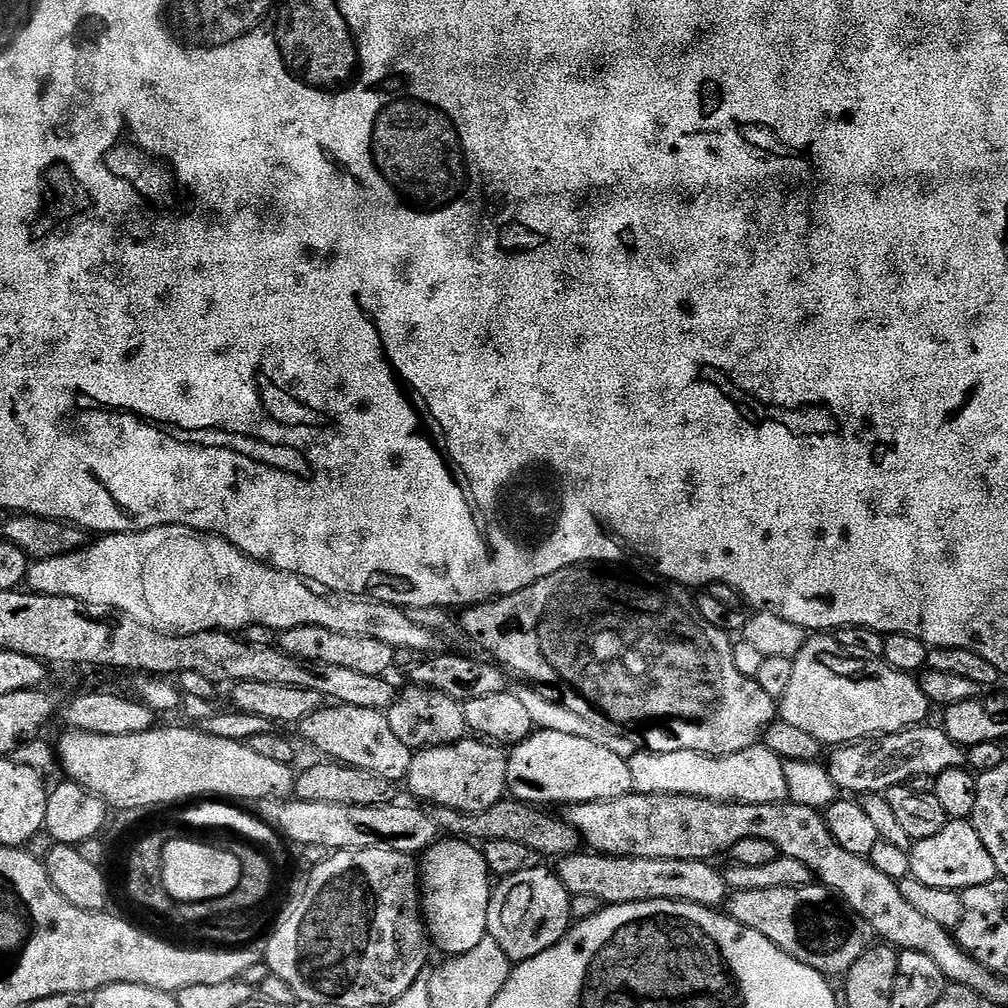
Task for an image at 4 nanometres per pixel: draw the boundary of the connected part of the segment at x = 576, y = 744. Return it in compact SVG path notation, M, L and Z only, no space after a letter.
M543 730L533 731L528 739L515 745L508 756L508 783L510 792L517 800L533 806L552 806L548 804L581 804L595 800L613 800L632 792L632 779L628 761L618 758L614 750L590 742L590 738L574 738L574 734L558 734Z

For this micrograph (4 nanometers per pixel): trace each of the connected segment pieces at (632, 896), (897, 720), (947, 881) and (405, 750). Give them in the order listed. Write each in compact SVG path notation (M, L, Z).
M588 850L575 852L572 856L559 857L558 875L571 896L587 894L598 898L605 906L610 904L637 904L647 900L680 900L683 904L697 904L703 908L719 909L730 895L721 869L711 868L703 860L655 860L654 858L630 858L629 856L602 856Z
M809 635L802 650L793 659L794 675L790 681L790 690L786 690L784 699L779 701L779 719L790 722L790 726L798 726L798 730L806 730L806 734L814 734L814 738L818 738L824 746L854 744L858 740L889 736L927 721L924 719L928 716L930 705L915 675L894 670L883 660L859 660L845 656L837 648L831 635Z
M949 820L934 838L915 841L910 849L910 866L911 879L922 882L922 886L938 886L938 890L958 893L966 888L987 885L998 876L994 858L990 858L990 850L982 846L982 838L978 838L978 830L971 820Z
M333 703L331 706L321 706L314 714L307 716L298 725L298 732L324 755L321 757L329 761L349 764L352 768L378 774L393 782L407 781L414 752L404 745L398 734L394 734L384 712L362 710L362 706Z

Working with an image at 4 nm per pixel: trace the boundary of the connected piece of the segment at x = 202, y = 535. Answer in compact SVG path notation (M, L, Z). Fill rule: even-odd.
M171 524L145 532L113 532L95 540L98 541L79 548L77 552L67 552L58 558L29 563L27 591L36 592L40 596L69 596L78 602L112 608L115 612L126 614L154 630L166 633L167 636L193 636L203 632L236 634L255 624L274 628L277 633L290 630L294 626L322 626L326 630L334 630L334 634L378 638L378 642L386 642L401 653L436 654L441 651L441 637L431 628L414 622L412 615L405 609L373 600L367 595L347 596L345 592L321 590L298 574L283 572L250 558L229 540L213 536L211 532Z

